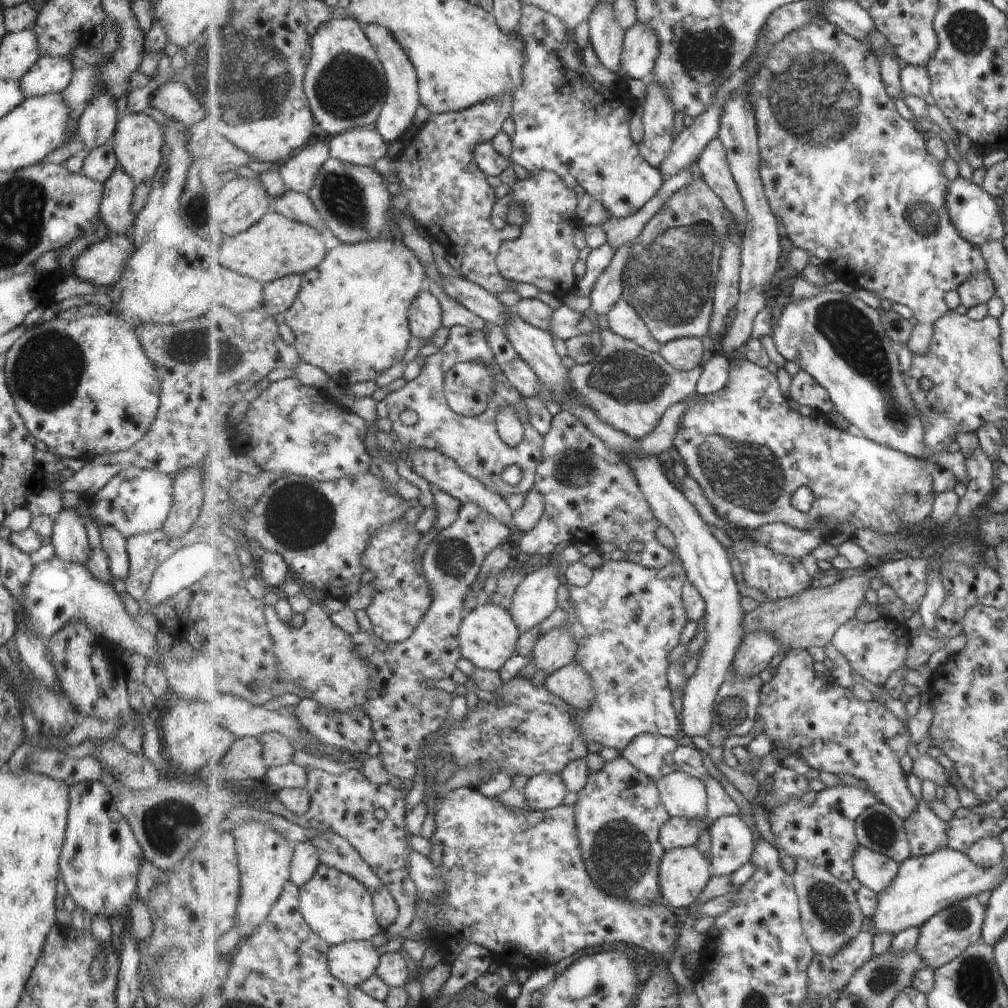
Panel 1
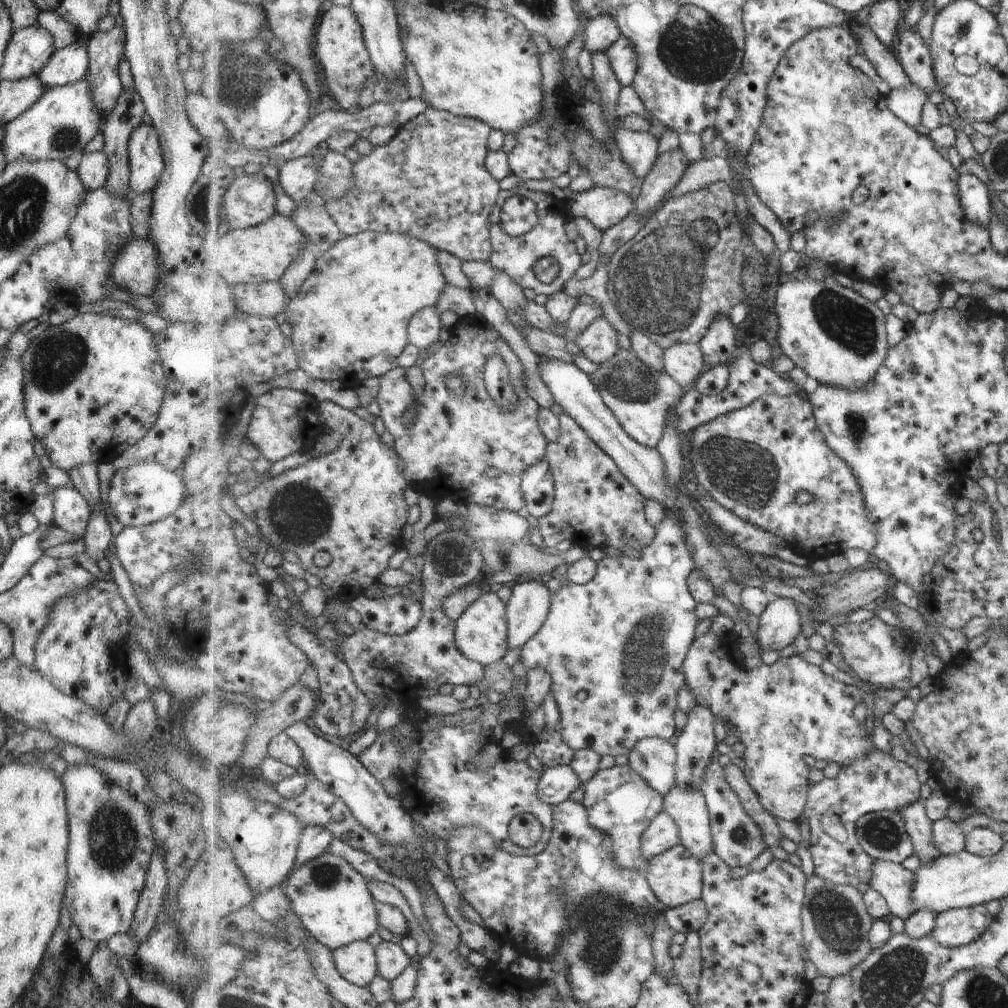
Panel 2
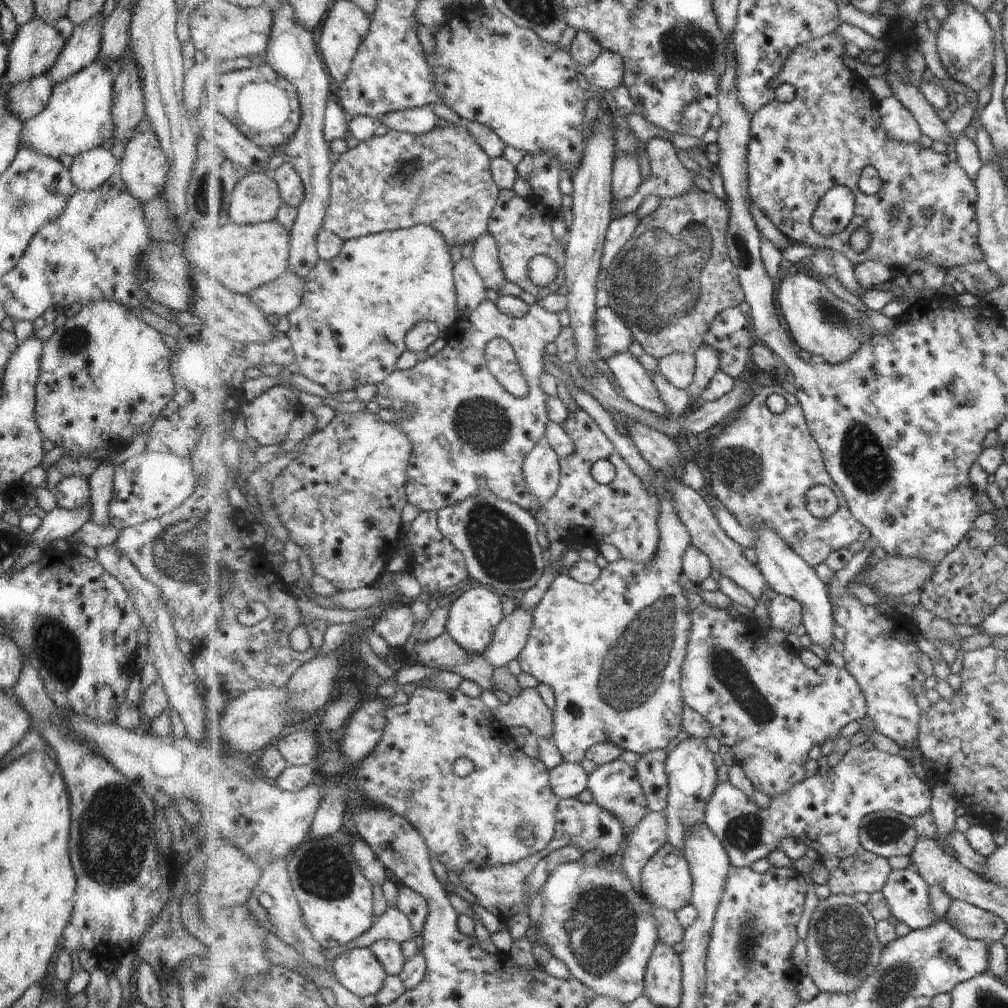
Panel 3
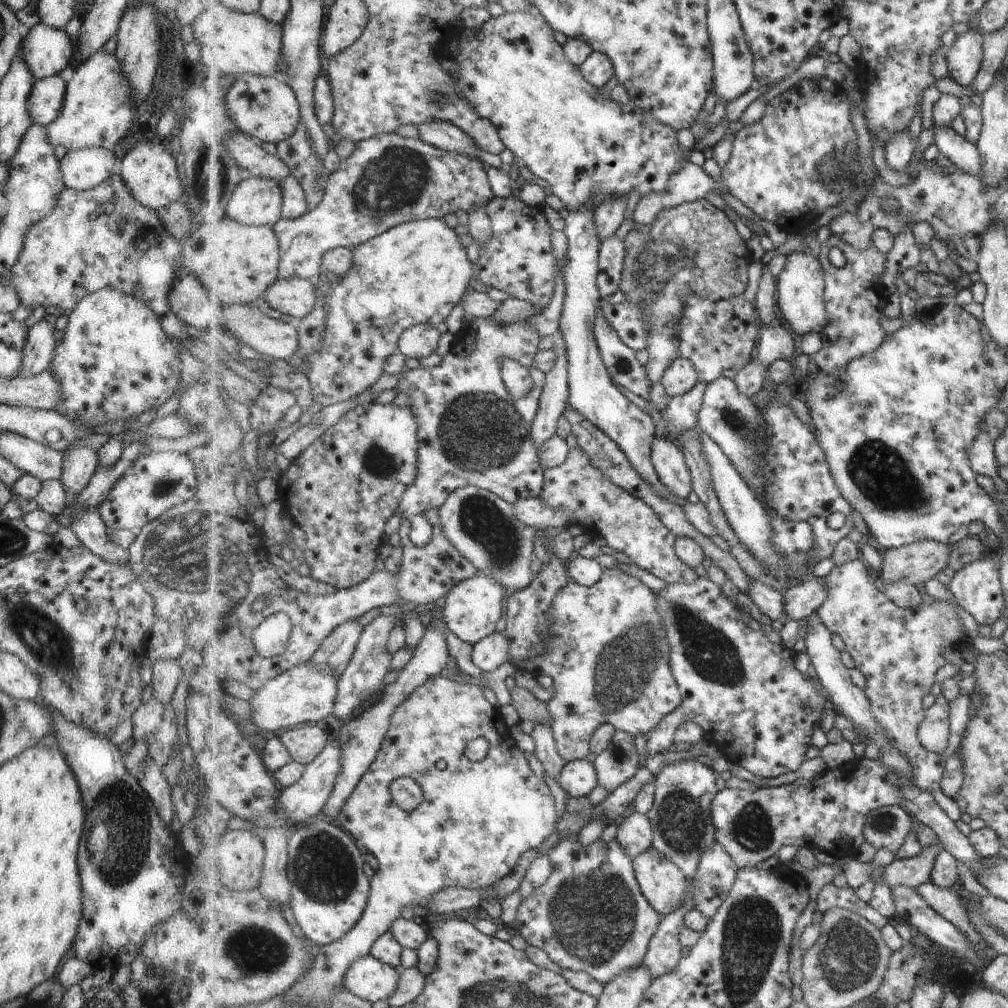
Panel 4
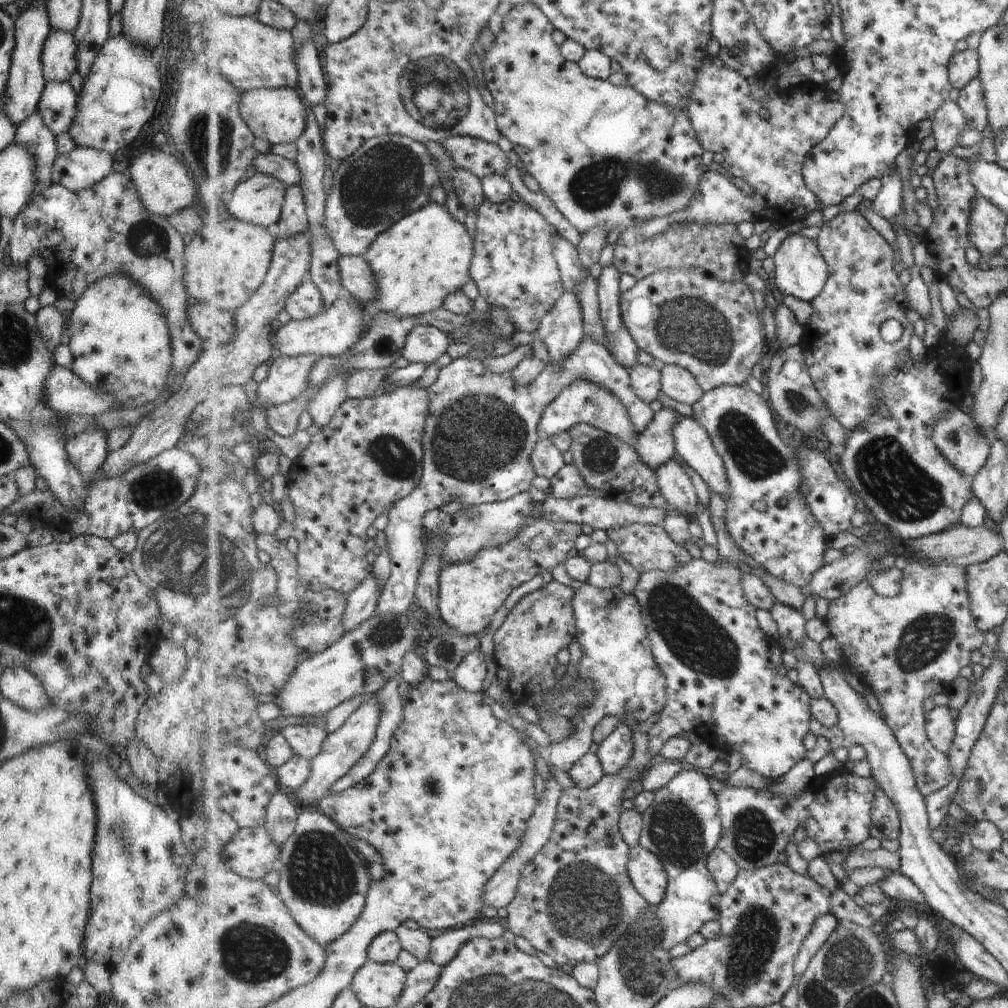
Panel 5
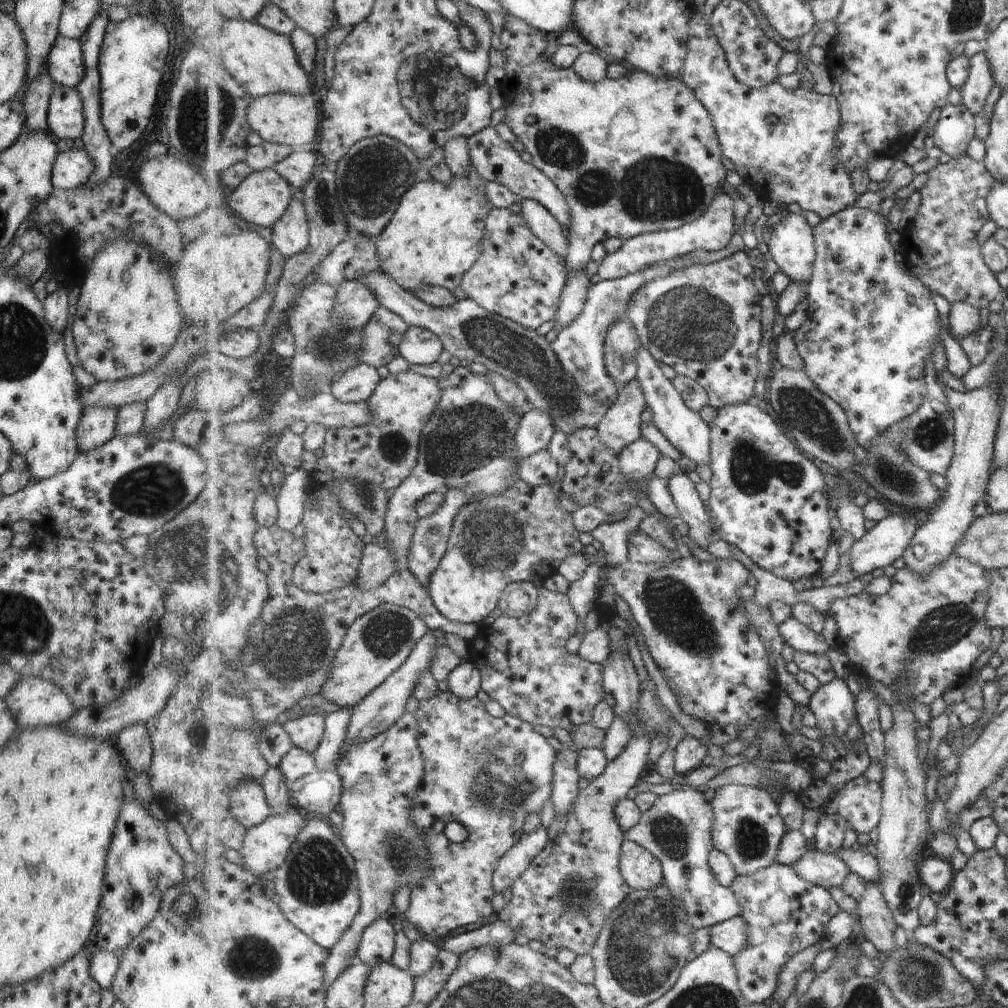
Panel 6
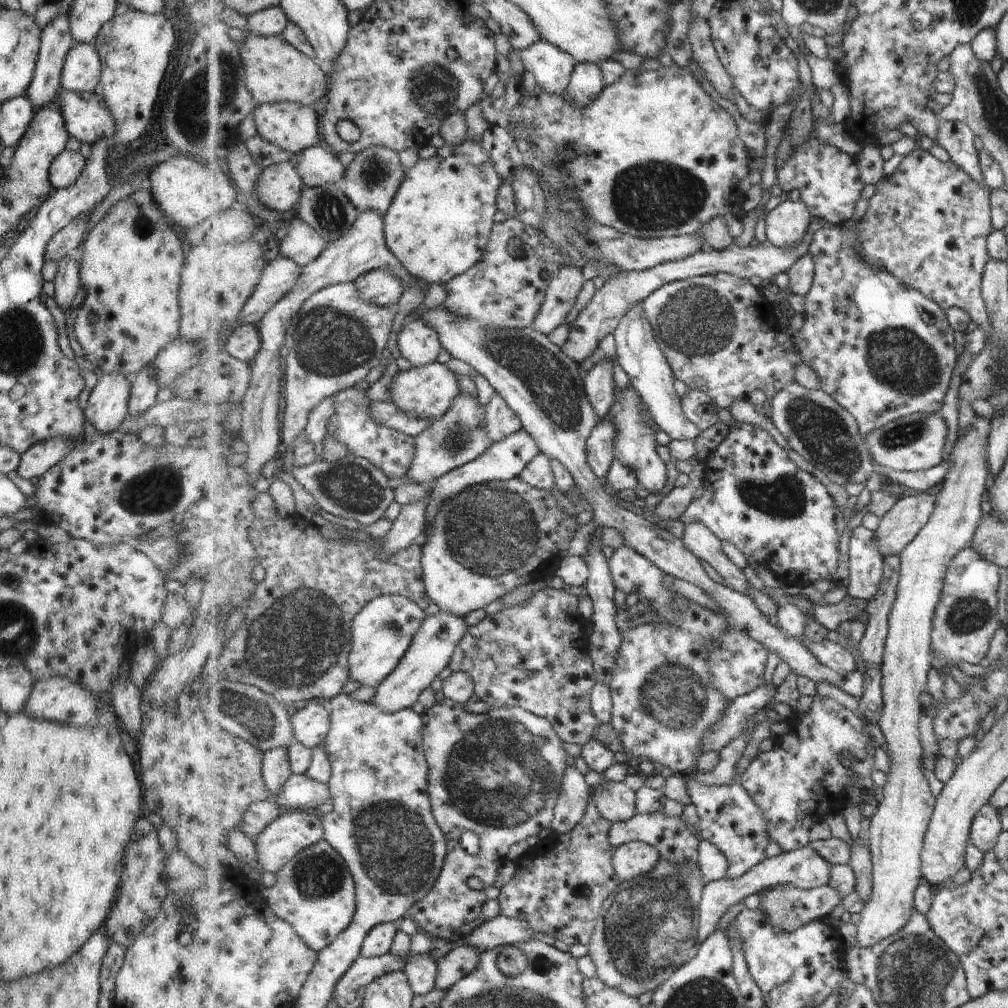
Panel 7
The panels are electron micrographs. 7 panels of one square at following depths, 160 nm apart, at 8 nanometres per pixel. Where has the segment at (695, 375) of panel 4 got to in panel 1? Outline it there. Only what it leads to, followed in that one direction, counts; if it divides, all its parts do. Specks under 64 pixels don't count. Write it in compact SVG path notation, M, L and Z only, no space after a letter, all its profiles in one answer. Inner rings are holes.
M681 337L661 345L659 354L677 370L693 370L708 358L703 342L699 337Z

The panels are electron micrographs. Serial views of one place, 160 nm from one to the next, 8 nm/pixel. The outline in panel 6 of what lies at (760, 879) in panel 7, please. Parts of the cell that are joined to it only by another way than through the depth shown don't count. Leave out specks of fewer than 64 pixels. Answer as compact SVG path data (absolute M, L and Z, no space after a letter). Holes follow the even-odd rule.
M809 850L801 860L797 860L791 866L801 878L815 886L825 888L839 888L845 884L847 876L852 870L847 866L845 860L833 854L824 854L821 850Z

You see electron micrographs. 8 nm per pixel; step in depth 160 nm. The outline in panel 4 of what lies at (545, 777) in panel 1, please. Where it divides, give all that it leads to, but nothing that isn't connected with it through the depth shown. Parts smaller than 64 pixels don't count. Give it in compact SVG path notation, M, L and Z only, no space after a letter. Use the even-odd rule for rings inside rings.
M579 759L566 763L557 781L567 796L585 797L599 784L598 770L594 762Z

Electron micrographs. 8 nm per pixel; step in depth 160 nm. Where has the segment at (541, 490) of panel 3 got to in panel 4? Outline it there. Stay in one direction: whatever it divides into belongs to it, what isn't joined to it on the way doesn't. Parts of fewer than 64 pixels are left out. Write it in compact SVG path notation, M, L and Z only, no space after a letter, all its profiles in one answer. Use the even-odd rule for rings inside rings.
M560 333L554 335L553 348L557 353L557 360L553 370L547 373L547 386L543 391L540 409L534 420L532 434L534 445L541 452L542 446L558 434L558 422L564 416L565 407L570 397L568 385L568 354L560 340Z

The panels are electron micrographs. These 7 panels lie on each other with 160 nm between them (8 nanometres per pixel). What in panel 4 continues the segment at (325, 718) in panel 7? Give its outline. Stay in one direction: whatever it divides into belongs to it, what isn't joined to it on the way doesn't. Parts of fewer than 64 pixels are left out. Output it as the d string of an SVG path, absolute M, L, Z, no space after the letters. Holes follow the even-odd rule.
M307 724L303 728L283 732L280 739L291 753L293 761L308 765L326 748L332 738L332 732L329 726Z

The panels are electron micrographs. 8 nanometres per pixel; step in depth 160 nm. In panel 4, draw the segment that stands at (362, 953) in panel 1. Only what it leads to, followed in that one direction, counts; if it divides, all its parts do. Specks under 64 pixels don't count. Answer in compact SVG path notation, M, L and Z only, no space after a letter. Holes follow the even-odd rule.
M369 954L351 965L346 974L346 988L355 996L375 1004L388 1000L398 988L399 977L399 970Z

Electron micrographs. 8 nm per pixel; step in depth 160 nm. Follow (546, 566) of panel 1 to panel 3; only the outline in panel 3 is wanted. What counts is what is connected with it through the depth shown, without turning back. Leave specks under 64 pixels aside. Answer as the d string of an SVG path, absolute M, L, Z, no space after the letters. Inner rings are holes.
M516 603L514 611L504 618L495 632L494 642L483 652L485 660L495 669L505 667L513 660L518 661L532 629L533 614Z

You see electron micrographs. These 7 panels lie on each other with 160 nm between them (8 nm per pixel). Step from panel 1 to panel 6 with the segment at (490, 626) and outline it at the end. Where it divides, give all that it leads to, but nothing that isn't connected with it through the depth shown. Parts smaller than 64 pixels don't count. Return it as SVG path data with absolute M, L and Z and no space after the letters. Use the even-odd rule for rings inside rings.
M520 479L499 496L468 503L457 512L447 552L428 585L435 607L443 616L465 624L490 620L507 586L552 578L568 557L584 551L579 530L573 524L573 512L563 508L558 493L553 484L530 486Z

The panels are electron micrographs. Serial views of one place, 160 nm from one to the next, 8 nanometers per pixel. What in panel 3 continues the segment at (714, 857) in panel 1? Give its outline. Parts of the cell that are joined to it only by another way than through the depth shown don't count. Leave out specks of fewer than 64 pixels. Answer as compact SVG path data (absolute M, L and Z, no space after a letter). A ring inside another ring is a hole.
M857 746L857 748L850 748L850 750L846 752L846 755L825 774L817 773L814 776L809 776L808 778L805 778L803 782L795 784L795 786L789 790L789 794L783 794L783 796L777 796L777 798L770 798L769 804L765 808L759 807L759 804L756 804L754 800L745 794L745 792L742 792L735 786L732 786L728 781L719 781L719 786L717 786L717 790L715 790L713 798L711 798L711 800L709 800L709 804L707 804L705 812L705 824L711 830L711 832L713 832L713 834L715 834L715 836L721 840L725 851L727 854L729 854L729 858L731 858L731 863L734 866L750 867L751 864L753 864L753 862L757 862L757 860L761 860L762 858L768 859L771 854L775 852L775 850L779 850L779 844L781 844L785 838L793 838L793 840L798 840L799 842L804 843L808 848L814 849L817 854L819 854L819 858L823 860L823 863L828 866L830 877L828 879L827 885L832 894L847 894L847 896L853 896L853 894L860 891L871 894L875 893L876 891L884 890L886 882L889 880L890 875L892 874L892 870L889 869L890 867L888 866L887 860L884 857L879 857L878 855L865 850L865 848L863 848L861 845L860 827L863 818L880 811L894 811L915 819L916 817L925 814L927 810L931 810L933 798L933 789L929 788L929 786L927 786L927 784L925 784L923 780L921 780L921 778L915 774L915 768L913 768L910 762L905 760L905 758L900 758L899 756L888 754L875 748L872 750L865 750L863 746Z

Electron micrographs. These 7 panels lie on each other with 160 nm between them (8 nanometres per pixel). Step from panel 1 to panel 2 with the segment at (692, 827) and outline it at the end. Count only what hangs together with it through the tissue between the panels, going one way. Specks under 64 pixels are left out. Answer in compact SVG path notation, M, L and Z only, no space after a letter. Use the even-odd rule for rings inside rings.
M663 811L650 826L647 826L647 831L643 834L642 850L645 860L651 860L678 845L681 845L681 836L677 822L669 812Z

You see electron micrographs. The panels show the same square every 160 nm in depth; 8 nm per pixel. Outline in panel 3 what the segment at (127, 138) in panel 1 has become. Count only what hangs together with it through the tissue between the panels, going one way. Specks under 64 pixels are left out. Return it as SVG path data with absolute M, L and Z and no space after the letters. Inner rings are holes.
M151 129L135 132L127 141L117 171L131 196L141 202L160 194L166 181L168 160Z

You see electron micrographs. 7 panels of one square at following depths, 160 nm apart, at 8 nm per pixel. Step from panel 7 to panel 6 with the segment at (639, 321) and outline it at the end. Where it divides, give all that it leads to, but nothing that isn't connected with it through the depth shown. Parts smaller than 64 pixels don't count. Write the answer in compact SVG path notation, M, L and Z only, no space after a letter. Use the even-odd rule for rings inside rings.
M641 344L639 352L635 354L635 362L637 362L637 382L643 388L647 406L651 409L653 423L659 431L675 446L676 450L681 450L685 457L694 463L703 466L703 464L711 465L711 434L710 424L705 422L699 414L690 410L683 401L682 395L675 387L672 380L669 380L661 371L661 362Z

